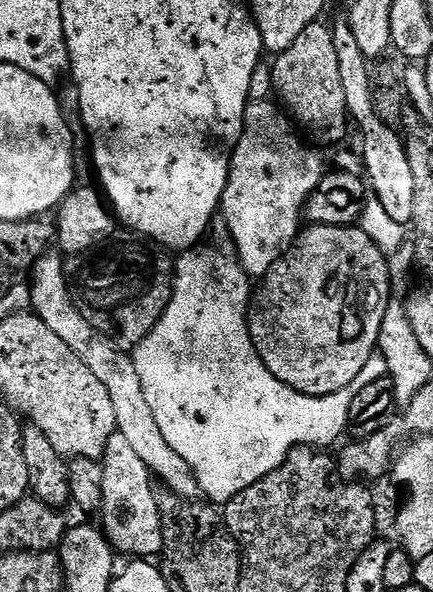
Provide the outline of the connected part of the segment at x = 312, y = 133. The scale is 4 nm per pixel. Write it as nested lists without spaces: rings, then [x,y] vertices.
[[[318,21],[307,25],[307,29],[299,33],[295,45],[274,58],[277,60],[272,61],[271,68],[273,91],[280,106],[310,142],[325,147],[344,141],[345,126],[350,126],[351,118],[339,74],[333,32],[323,24]]]

